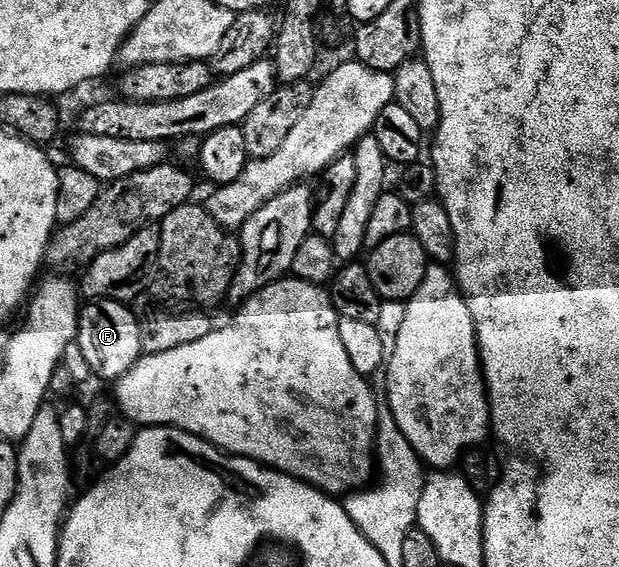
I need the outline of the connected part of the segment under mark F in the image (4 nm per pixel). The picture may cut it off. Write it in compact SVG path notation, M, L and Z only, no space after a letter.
M93 300L85 304L80 311L80 332L78 340L86 363L90 363L97 378L105 377L109 383L115 383L125 377L140 362L144 353L142 339L144 330L141 318L131 313L127 304L118 301Z

